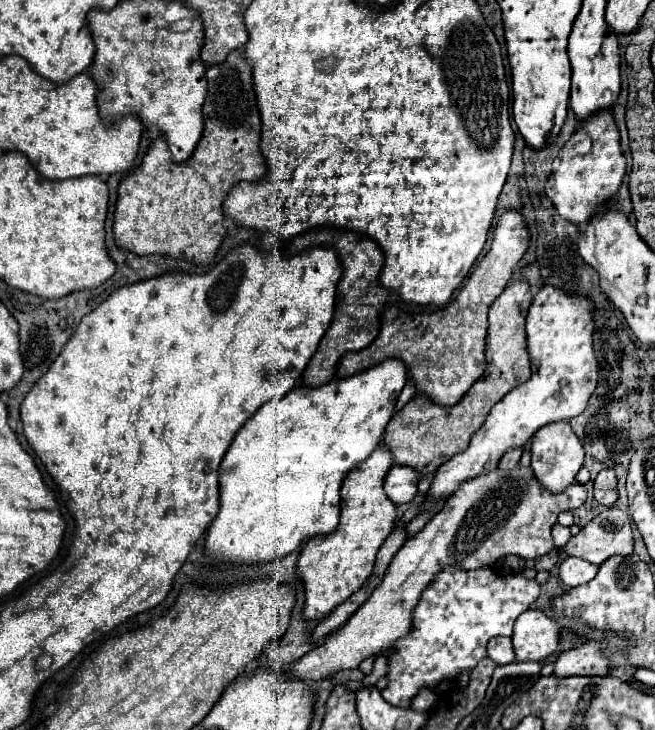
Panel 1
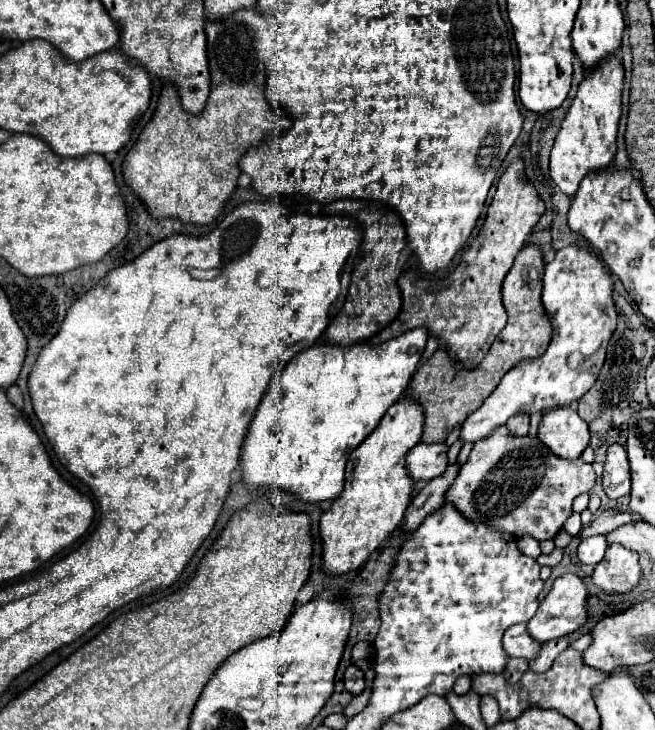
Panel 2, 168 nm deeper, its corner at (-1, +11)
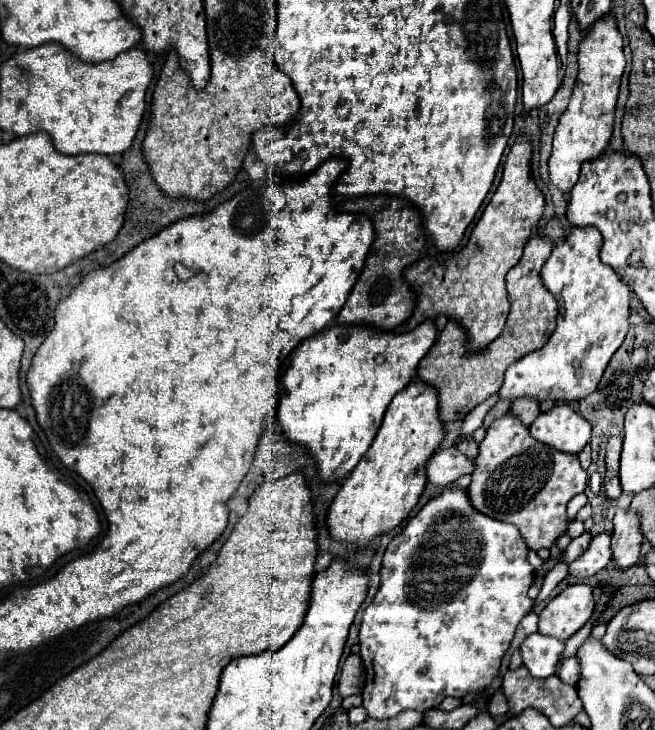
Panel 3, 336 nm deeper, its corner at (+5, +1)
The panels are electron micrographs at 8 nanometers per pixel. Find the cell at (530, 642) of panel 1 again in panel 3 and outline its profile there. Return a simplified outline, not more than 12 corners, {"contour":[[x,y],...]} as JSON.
{"contour":[[588,584],[568,586],[542,610],[538,632],[568,640],[590,620]]}

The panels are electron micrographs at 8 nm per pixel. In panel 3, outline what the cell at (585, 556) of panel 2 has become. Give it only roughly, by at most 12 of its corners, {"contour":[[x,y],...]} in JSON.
{"contour":[[600,532],[568,574],[586,578],[612,560],[610,534]]}

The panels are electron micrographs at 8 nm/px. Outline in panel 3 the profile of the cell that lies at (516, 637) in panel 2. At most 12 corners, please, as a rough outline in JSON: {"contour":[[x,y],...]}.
{"contour":[[538,632],[520,646],[536,678],[556,674],[562,640]]}

